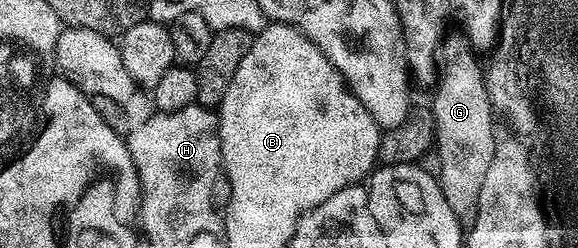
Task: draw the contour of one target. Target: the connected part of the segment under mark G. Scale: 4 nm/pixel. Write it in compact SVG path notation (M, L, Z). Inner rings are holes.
M464 39L448 41L440 49L440 78L433 90L436 153L438 149L436 176L439 187L444 191L444 199L448 199L448 207L452 207L452 215L456 215L463 230L469 231L476 223L480 187L484 187L488 167L492 167L494 162L496 113L486 90L483 66L478 66L470 43Z

